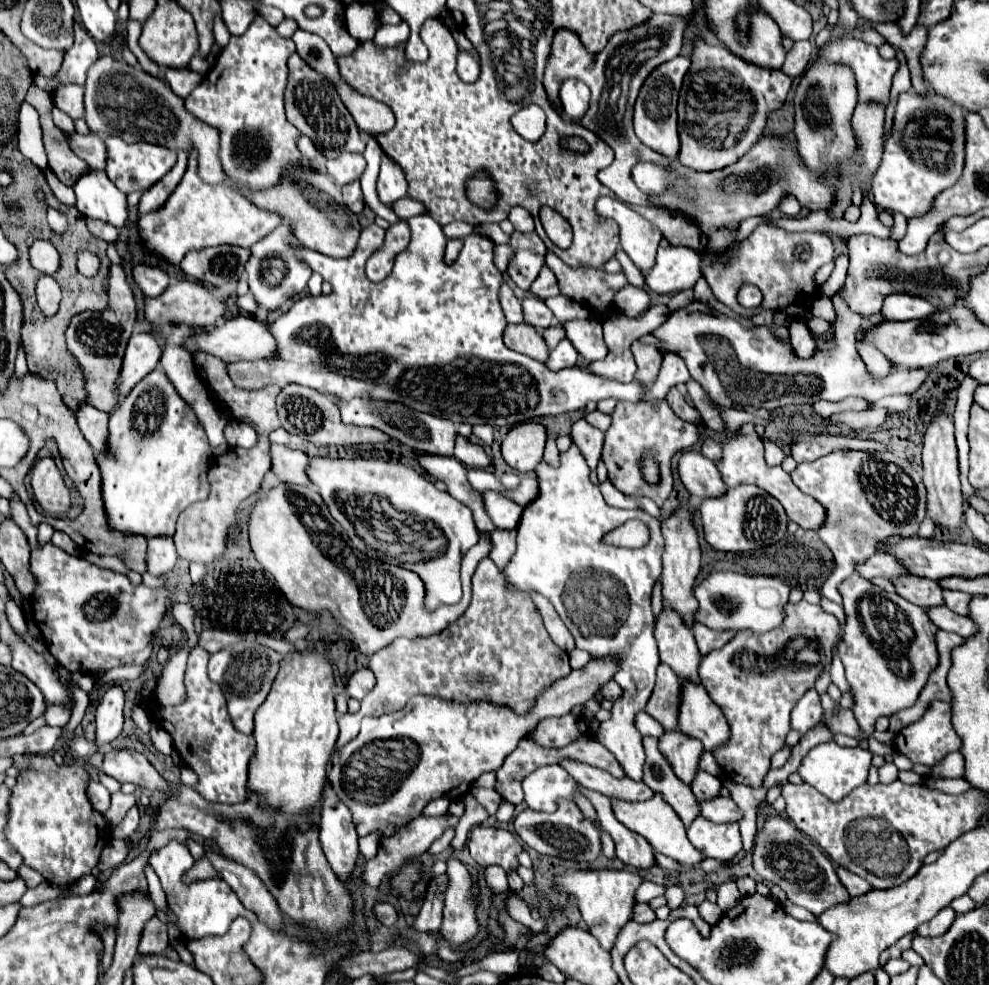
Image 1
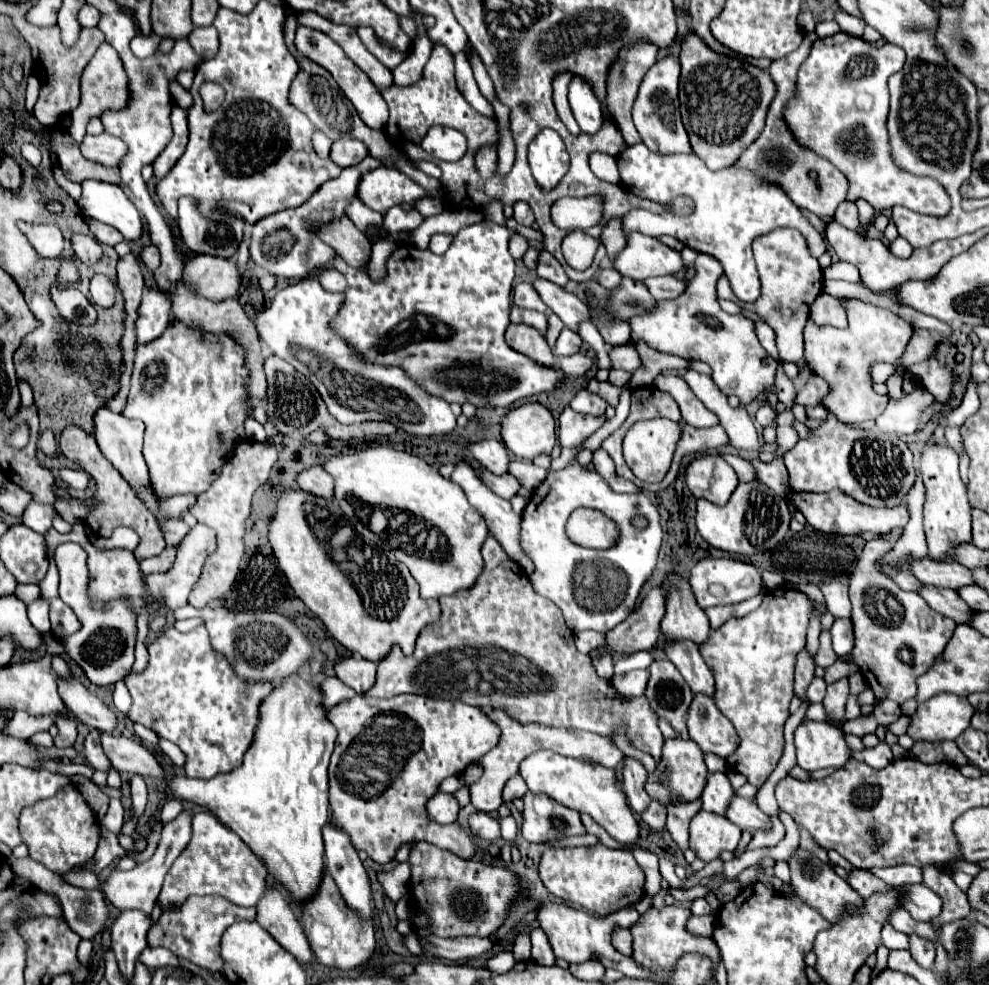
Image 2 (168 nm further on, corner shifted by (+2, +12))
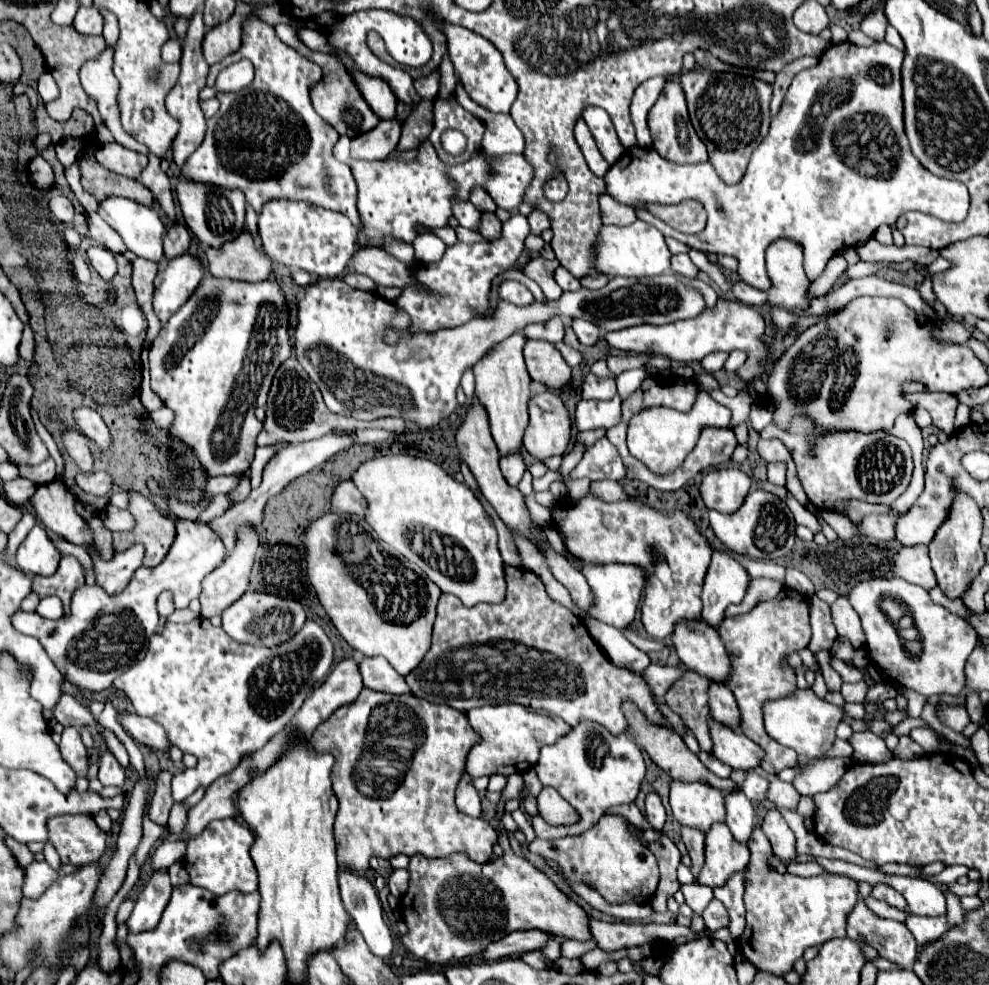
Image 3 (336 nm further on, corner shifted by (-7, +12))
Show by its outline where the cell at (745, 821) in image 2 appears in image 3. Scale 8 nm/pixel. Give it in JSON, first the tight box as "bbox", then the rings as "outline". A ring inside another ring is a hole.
{"bbox":[762,809,798,865],"outline":[[[770,809],[766,813],[766,819],[762,823],[762,829],[766,833],[766,837],[772,843],[772,853],[784,861],[786,865],[794,863],[794,859],[798,857],[796,851],[796,837],[792,833],[792,829],[788,827],[788,823],[784,821],[784,817],[780,815],[778,809]]]}

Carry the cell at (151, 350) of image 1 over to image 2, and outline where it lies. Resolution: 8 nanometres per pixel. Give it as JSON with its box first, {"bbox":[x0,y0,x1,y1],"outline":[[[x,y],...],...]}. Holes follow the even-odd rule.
{"bbox":[135,287,171,345],"outline":[[[155,287],[145,289],[139,307],[139,319],[135,323],[137,345],[145,345],[159,339],[169,323],[171,323],[169,299],[163,299],[163,293],[159,293]]]}

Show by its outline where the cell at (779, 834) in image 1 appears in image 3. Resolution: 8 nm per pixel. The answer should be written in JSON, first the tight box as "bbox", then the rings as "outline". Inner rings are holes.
{"bbox":[848,899,918,969],"outline":[[[862,899],[848,915],[848,937],[872,945],[880,957],[896,963],[900,969],[912,969],[918,957],[916,939],[902,921],[888,921],[872,915]]]}

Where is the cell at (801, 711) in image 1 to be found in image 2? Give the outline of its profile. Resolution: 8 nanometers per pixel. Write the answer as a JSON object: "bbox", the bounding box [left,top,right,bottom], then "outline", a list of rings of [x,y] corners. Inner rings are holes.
{"bbox":[795,651,815,703],"outline":[[[801,651],[797,657],[797,667],[795,667],[795,695],[801,699],[801,703],[807,703],[807,687],[813,681],[813,671],[815,665],[811,661],[811,657]]]}

